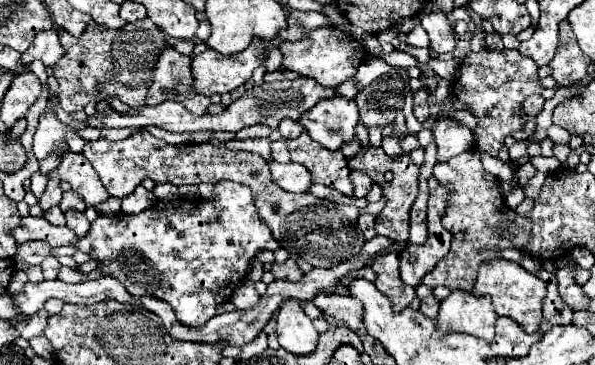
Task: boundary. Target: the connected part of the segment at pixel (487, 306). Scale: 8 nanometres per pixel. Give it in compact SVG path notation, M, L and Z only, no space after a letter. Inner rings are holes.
M457 289L441 301L437 325L439 331L467 333L491 343L495 337L495 319L497 315L489 297L475 297Z

